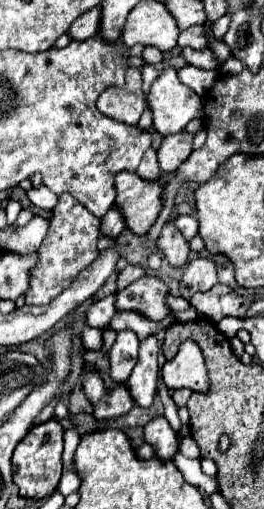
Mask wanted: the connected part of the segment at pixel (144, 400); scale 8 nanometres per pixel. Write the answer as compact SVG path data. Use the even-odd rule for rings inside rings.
M149 336L141 342L139 348L139 360L127 380L127 390L135 404L149 408L157 394L157 376L159 376L159 344L155 336Z

